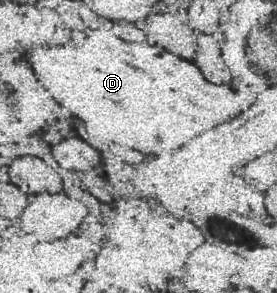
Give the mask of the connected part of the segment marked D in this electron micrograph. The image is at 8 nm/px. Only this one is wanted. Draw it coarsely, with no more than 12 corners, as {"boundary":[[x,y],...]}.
{"boundary":[[92,32],[28,64],[94,140],[144,156],[250,108],[240,80]]}

